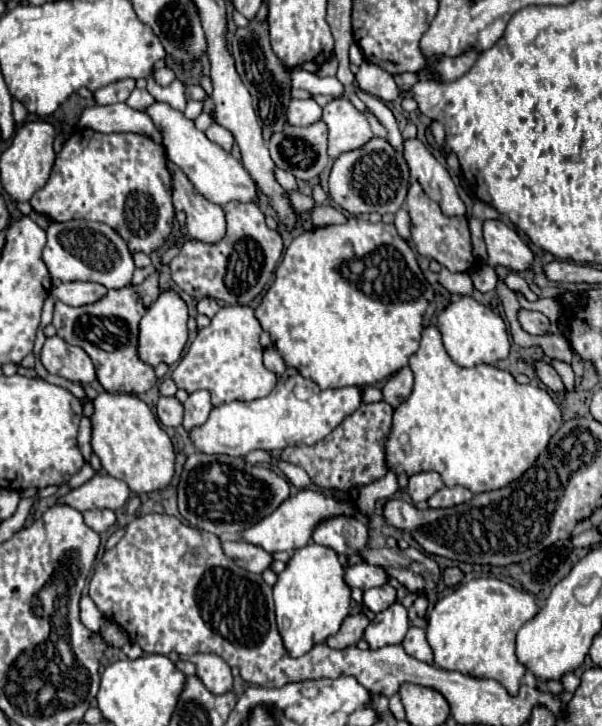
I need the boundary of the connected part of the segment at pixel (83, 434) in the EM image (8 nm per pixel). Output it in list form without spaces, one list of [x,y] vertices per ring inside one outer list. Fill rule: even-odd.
[[[83,415],[77,436],[78,448],[80,448],[80,452],[82,452],[82,456],[84,456],[84,460],[86,462],[90,462],[90,456],[92,456],[92,448],[90,448],[92,435],[92,427],[89,419]]]

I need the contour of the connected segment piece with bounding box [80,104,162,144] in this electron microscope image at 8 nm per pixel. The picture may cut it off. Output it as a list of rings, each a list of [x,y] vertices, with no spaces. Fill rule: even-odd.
[[[110,104],[110,106],[92,106],[82,112],[80,118],[82,128],[92,128],[98,132],[134,132],[142,134],[156,144],[162,144],[162,134],[146,112],[134,110],[126,104]]]

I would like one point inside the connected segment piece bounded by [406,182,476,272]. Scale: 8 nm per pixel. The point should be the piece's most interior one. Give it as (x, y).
(447, 240)

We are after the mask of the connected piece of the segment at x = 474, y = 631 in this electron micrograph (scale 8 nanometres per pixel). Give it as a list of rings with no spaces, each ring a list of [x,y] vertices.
[[[478,578],[462,584],[442,598],[428,616],[428,644],[434,652],[434,664],[442,670],[458,670],[472,678],[490,678],[500,682],[510,696],[518,694],[526,666],[516,658],[516,632],[536,616],[536,600],[508,582],[496,578]]]

